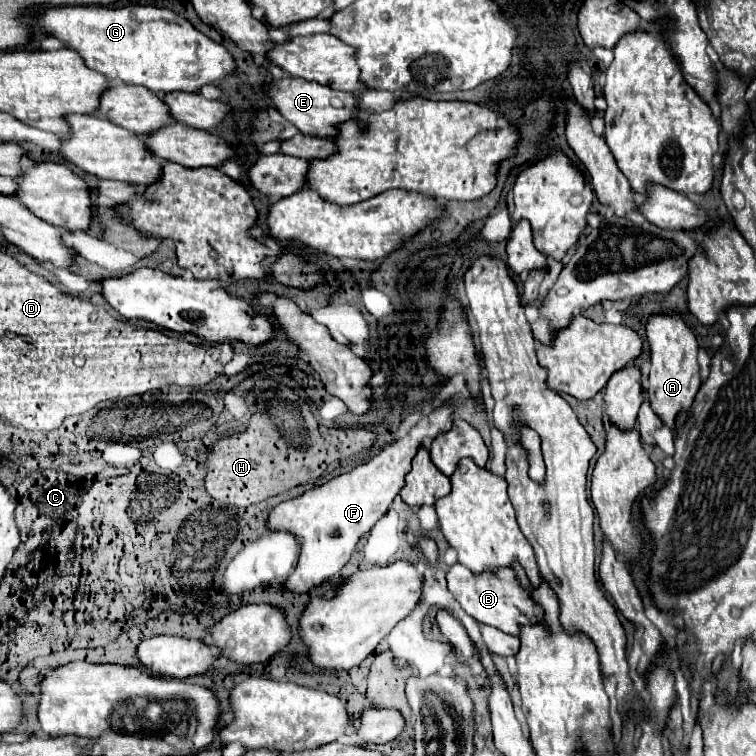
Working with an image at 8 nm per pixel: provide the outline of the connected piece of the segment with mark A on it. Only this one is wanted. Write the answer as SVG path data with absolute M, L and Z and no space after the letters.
M657 314L647 322L647 340L651 346L651 372L649 372L649 404L661 422L675 432L679 414L687 412L695 400L695 394L701 386L699 364L697 364L697 338L693 330L683 322L683 318L673 314Z

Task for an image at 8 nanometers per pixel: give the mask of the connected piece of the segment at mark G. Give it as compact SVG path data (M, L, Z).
M59 6L41 12L39 16L43 28L63 40L69 48L79 50L85 64L91 70L105 74L111 80L123 80L125 84L141 84L155 94L167 94L175 90L197 92L207 84L215 84L237 70L233 56L227 52L225 46L213 42L199 30L191 26L189 20L183 16L153 6L125 6L125 8L111 8L111 6Z

